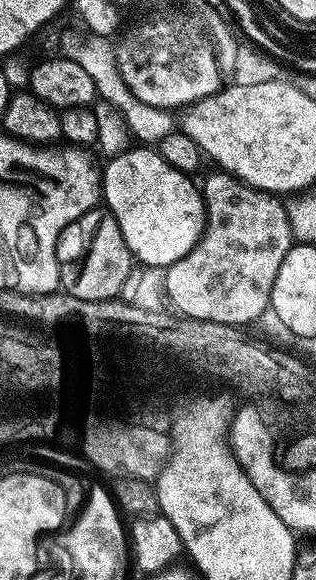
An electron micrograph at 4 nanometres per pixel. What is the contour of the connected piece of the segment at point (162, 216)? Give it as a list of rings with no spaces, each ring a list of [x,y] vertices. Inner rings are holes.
[[[136,148],[140,149],[128,149],[110,158],[108,166],[102,169],[102,201],[107,212],[118,219],[118,227],[122,227],[126,247],[130,247],[133,258],[144,267],[167,267],[189,253],[204,230],[204,194],[189,174],[170,167],[155,148]]]

